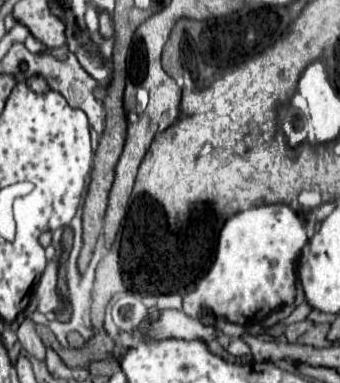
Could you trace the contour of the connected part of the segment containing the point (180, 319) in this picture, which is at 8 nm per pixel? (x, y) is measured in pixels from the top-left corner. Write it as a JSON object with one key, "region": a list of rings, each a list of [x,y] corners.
{"region":[[[163,310],[161,318],[149,324],[149,334],[153,338],[183,338],[183,340],[213,340],[215,328],[203,326],[197,318],[189,318],[185,312],[179,310]]]}

